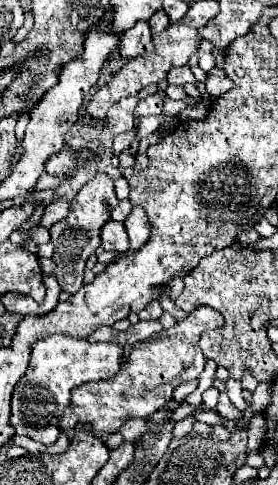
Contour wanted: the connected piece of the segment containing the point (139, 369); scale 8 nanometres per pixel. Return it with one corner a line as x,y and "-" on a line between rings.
199,306
173,328
157,334
147,342
127,348
119,374
109,378
107,384
89,382
71,390
71,404
59,420
61,432
71,438
75,426
83,424
89,426
97,438
105,440
109,434
117,432
127,420
151,416
155,410
159,410
171,400
175,386
199,378
205,368
205,356
199,347
199,339
203,330
219,326
223,326
223,316
213,308

